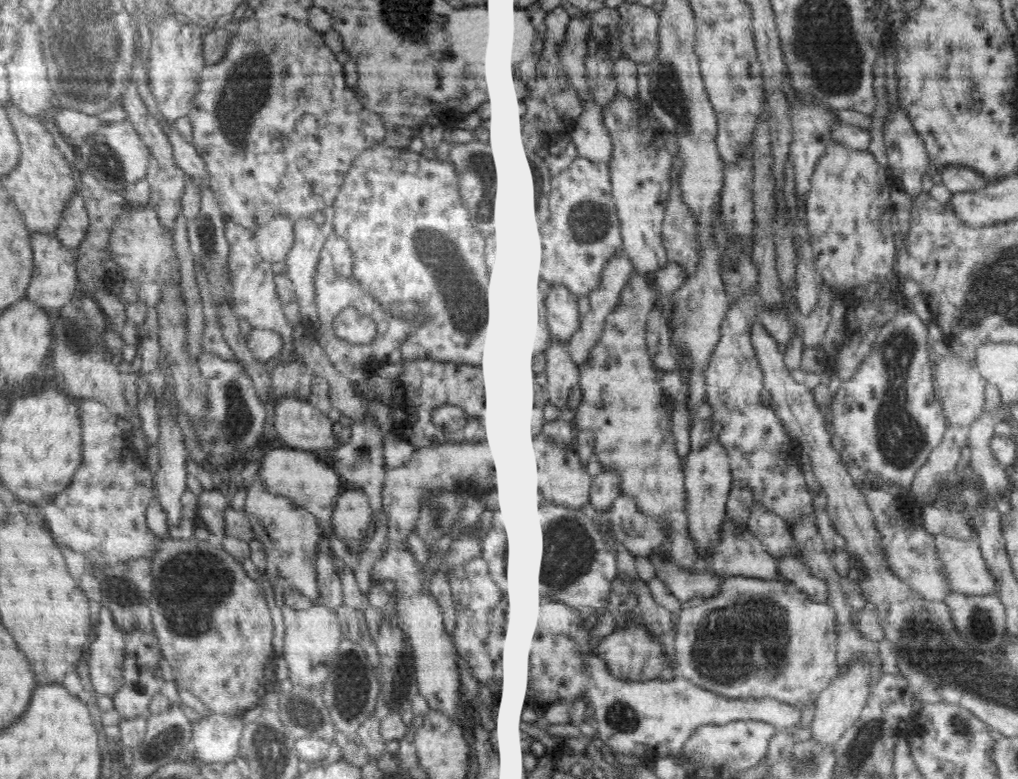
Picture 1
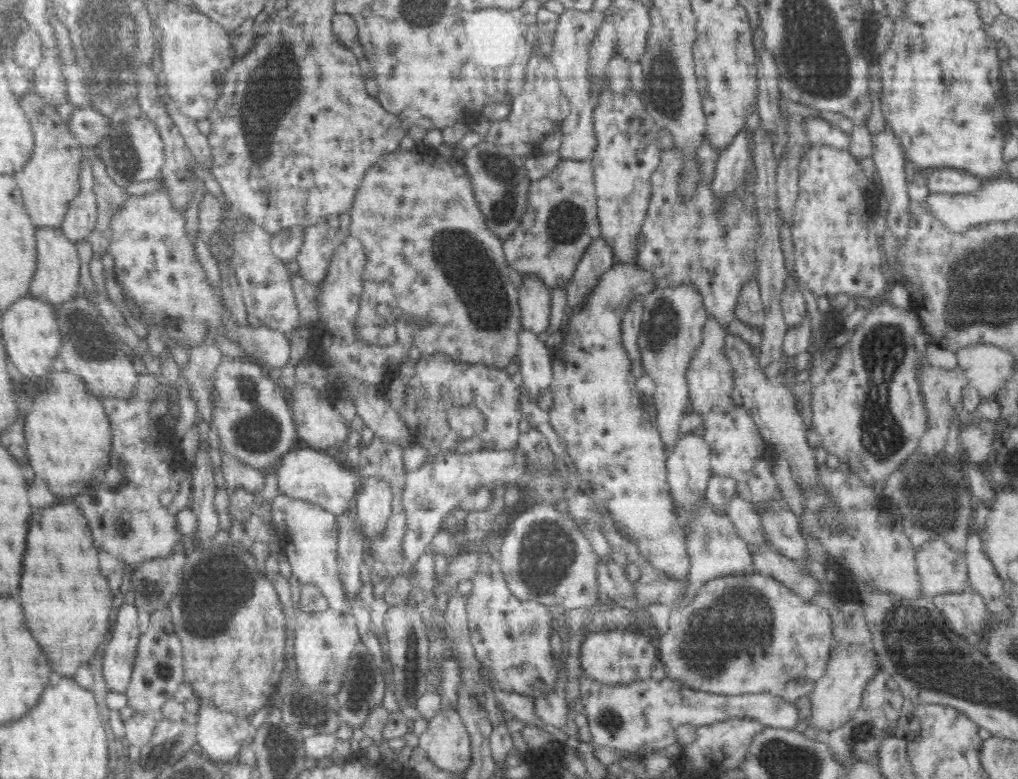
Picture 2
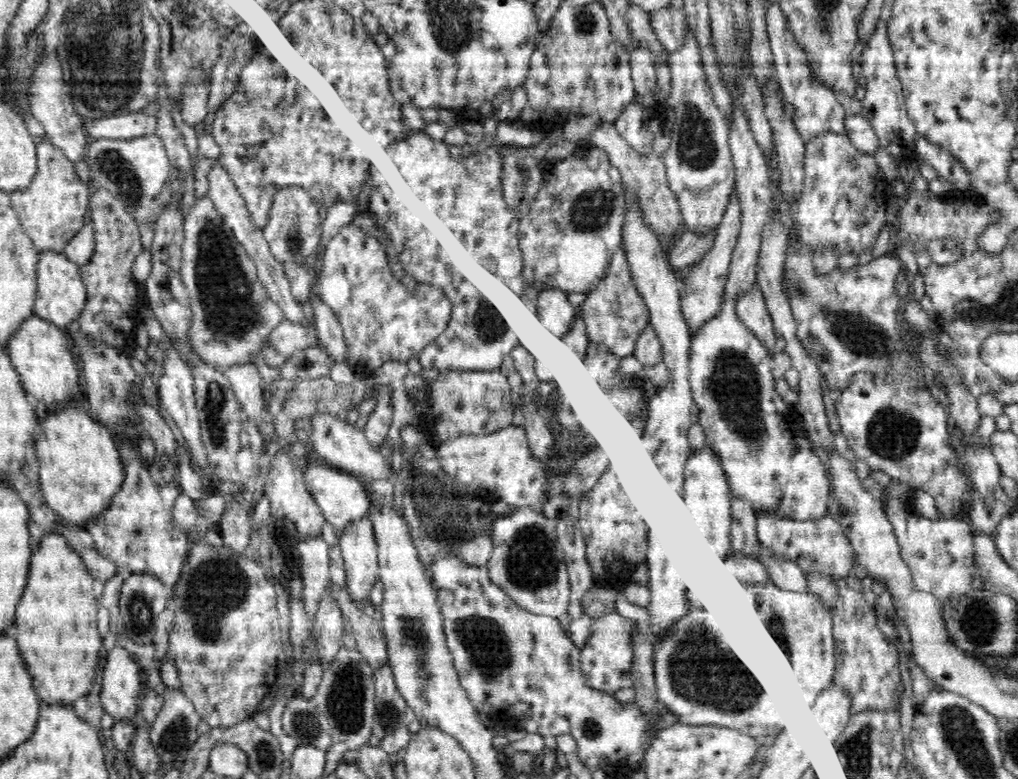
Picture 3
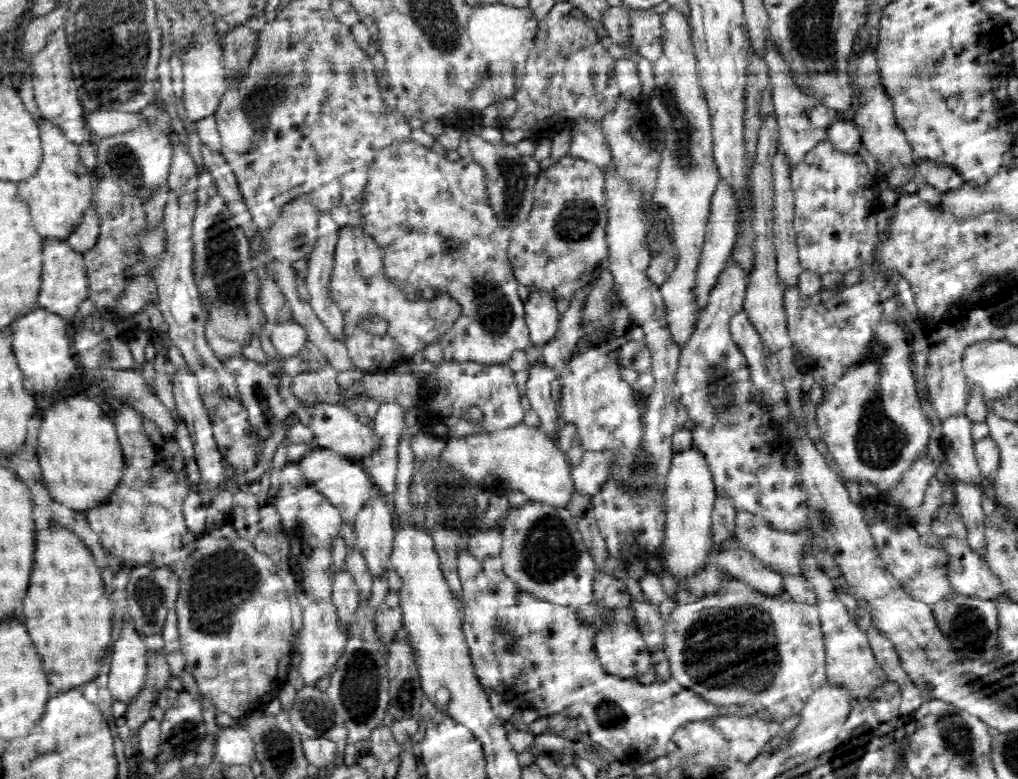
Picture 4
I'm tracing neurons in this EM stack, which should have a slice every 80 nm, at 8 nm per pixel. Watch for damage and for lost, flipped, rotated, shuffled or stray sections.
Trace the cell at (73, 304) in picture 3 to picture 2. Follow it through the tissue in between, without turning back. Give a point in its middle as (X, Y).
(57, 277)

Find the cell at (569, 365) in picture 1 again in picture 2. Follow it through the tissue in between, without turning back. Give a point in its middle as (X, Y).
(536, 361)

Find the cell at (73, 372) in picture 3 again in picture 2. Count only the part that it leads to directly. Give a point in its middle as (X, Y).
(32, 340)

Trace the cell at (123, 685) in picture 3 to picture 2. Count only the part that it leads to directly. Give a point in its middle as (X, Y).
(120, 656)

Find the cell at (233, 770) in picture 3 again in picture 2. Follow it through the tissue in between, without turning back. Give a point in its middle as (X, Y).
(221, 734)

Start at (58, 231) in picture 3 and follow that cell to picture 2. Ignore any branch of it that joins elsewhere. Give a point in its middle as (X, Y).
(50, 180)

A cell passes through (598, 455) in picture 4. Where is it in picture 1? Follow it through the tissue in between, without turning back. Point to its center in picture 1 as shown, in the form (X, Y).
(606, 488)

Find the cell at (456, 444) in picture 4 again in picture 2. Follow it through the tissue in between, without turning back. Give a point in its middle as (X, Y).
(433, 490)

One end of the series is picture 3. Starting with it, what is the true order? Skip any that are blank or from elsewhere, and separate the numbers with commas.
3, 4, 1, 2

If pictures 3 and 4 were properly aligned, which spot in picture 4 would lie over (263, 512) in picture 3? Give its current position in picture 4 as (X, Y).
(275, 503)

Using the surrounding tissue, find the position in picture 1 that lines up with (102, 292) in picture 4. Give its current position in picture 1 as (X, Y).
(95, 292)

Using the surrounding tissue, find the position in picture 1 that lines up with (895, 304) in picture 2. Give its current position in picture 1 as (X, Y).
(910, 304)

